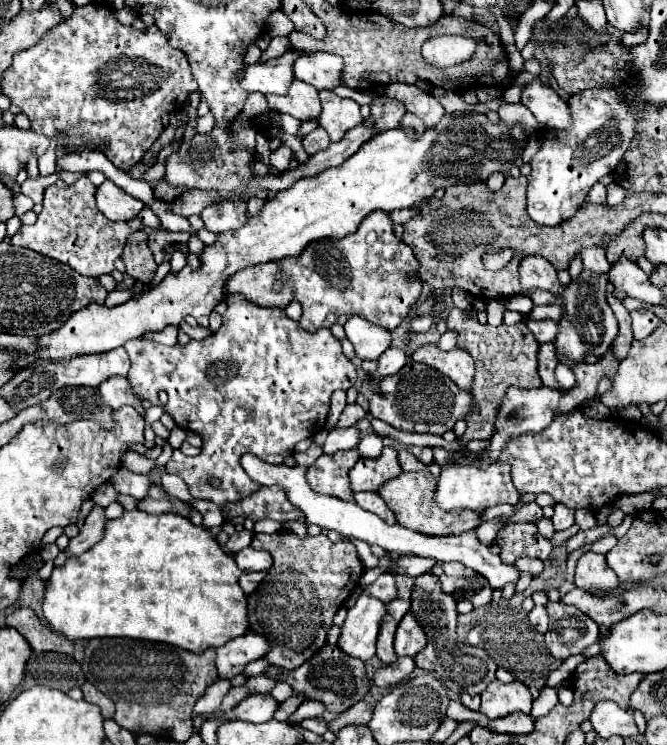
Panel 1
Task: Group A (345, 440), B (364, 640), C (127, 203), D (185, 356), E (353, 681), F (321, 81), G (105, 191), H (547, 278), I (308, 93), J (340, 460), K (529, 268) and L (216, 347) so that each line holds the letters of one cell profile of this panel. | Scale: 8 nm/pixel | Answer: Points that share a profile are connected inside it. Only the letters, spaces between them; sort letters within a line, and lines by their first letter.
A
B
C G
D L
E
F
H K
I
J

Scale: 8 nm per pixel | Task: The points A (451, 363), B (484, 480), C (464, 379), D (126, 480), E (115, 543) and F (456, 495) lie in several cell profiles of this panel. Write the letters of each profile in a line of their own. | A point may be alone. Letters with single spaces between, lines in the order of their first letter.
A C
B F
D
E

